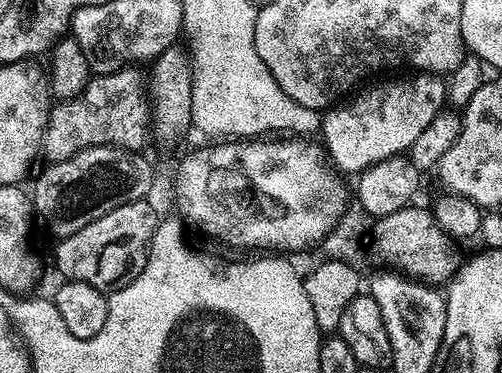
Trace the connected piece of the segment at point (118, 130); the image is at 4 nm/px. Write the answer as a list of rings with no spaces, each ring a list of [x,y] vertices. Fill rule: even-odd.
[[[137,67],[118,72],[91,75],[80,95],[55,103],[50,109],[42,140],[41,155],[47,165],[68,162],[85,148],[123,148],[125,152],[141,153],[148,140],[148,98],[144,93],[144,76]]]

